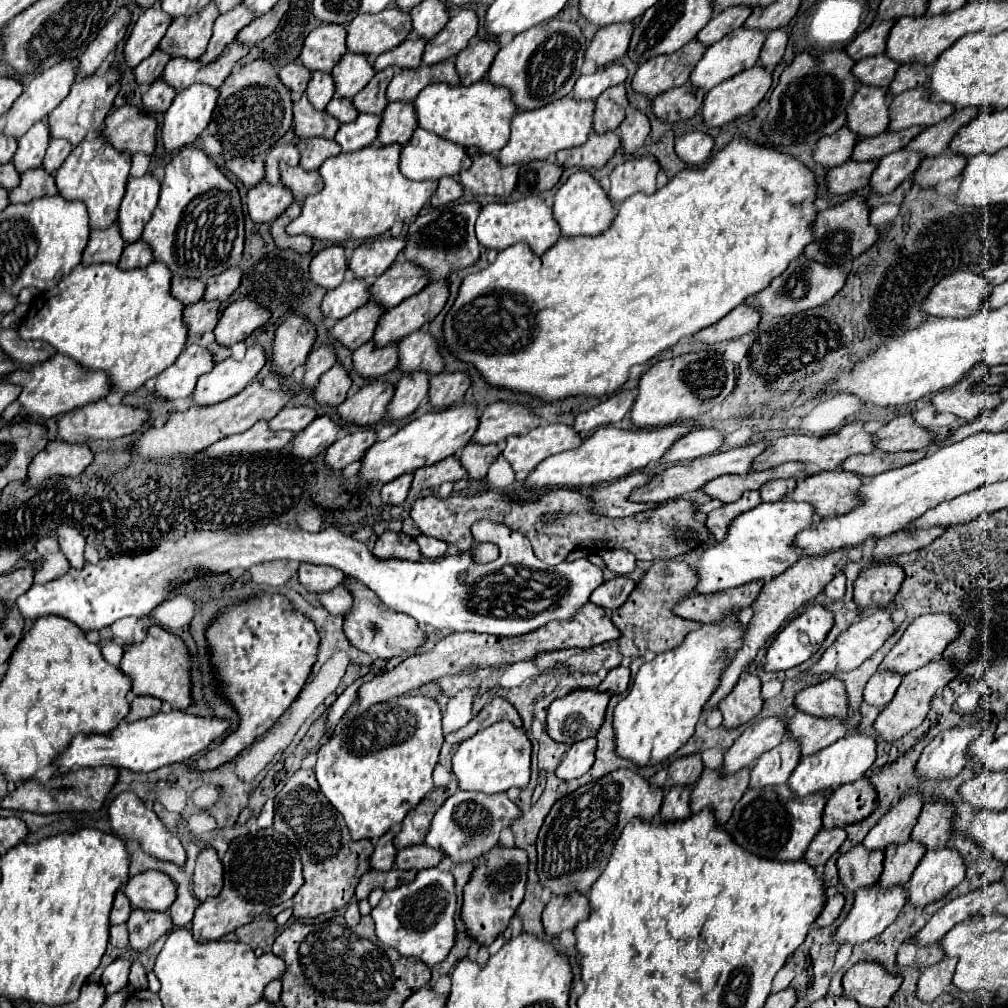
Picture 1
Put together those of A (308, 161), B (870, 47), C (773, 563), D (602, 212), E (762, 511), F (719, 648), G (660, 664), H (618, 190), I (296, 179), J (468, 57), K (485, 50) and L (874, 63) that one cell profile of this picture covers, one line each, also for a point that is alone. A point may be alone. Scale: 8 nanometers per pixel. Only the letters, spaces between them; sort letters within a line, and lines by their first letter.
A
B
C E
D
F G
H
I
J K
L

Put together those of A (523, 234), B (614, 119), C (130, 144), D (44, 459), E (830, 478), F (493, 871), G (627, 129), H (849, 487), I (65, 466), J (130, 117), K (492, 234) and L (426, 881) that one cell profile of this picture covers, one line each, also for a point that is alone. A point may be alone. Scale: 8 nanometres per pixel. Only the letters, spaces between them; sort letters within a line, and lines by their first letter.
A K
B
C J
D I
E H
F
G
L

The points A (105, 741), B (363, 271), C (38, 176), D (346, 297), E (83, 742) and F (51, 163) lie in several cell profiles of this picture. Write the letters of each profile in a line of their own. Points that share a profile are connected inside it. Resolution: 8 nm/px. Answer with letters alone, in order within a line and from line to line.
A E
B
C
D
F

